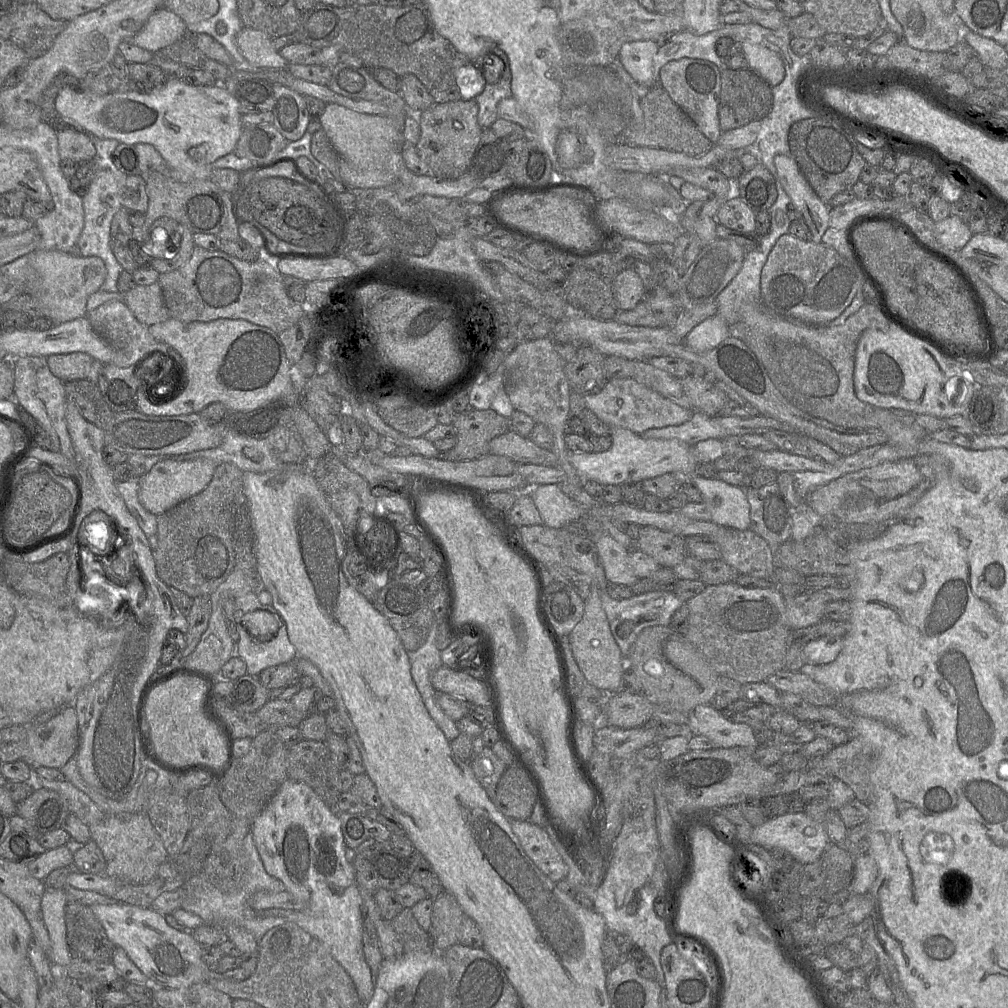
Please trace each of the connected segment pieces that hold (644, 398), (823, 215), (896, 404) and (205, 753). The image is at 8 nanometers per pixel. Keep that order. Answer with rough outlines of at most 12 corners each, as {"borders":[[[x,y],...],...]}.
{"borders":[[[632,377],[607,380],[584,406],[637,434],[694,412]],[[776,155],[783,189],[820,243],[830,207],[819,199],[791,155]],[[894,319],[857,344],[856,397],[948,419],[977,387]],[[176,676],[148,696],[157,754],[171,767],[229,766],[201,712],[203,680]]]}

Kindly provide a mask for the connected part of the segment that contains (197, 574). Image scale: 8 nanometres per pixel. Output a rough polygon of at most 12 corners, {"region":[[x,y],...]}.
{"region":[[243,471],[157,516],[156,573],[191,598],[235,568],[233,496]]}

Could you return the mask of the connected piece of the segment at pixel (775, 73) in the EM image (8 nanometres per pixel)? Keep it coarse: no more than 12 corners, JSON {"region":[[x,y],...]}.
{"region":[[743,42],[747,69],[771,87],[784,79],[776,52]]}

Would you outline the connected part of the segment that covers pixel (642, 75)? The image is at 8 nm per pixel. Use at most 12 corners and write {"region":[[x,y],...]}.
{"region":[[656,41],[622,45],[618,60],[642,87],[655,85]]}

